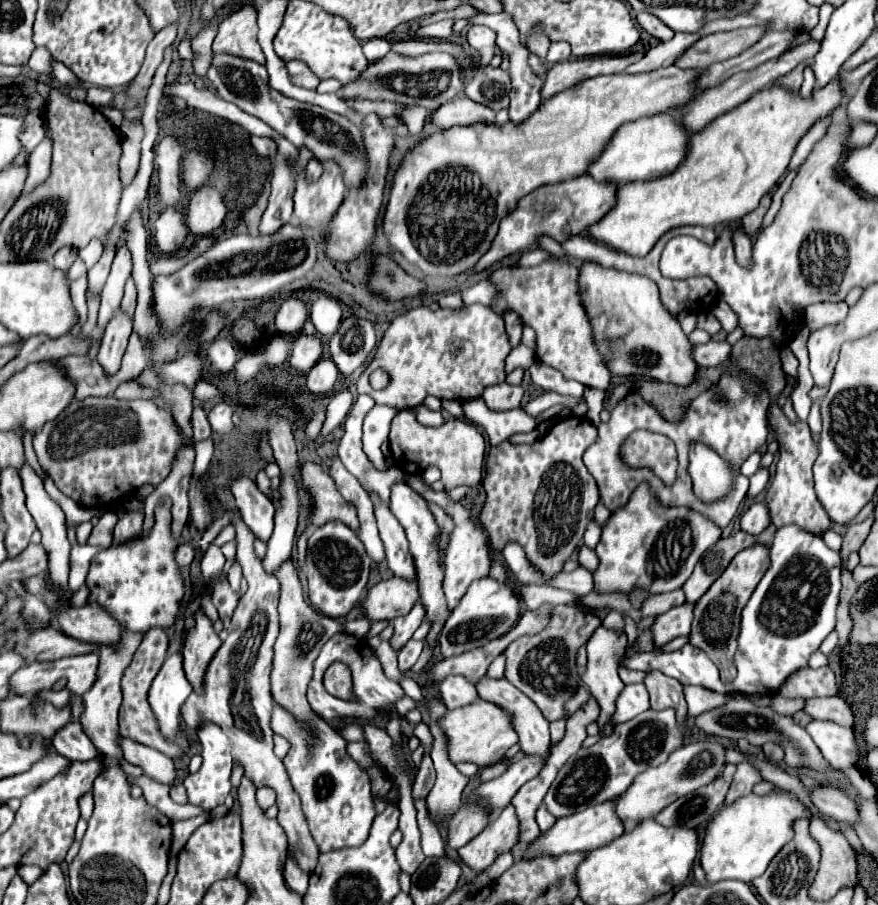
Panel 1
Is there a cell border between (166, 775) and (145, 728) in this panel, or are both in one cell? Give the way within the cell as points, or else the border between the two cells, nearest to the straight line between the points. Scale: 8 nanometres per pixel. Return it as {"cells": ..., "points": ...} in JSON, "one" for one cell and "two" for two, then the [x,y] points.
{"cells":"two","points":[[120,737],[147,745],[149,748],[154,748],[176,761]]}

